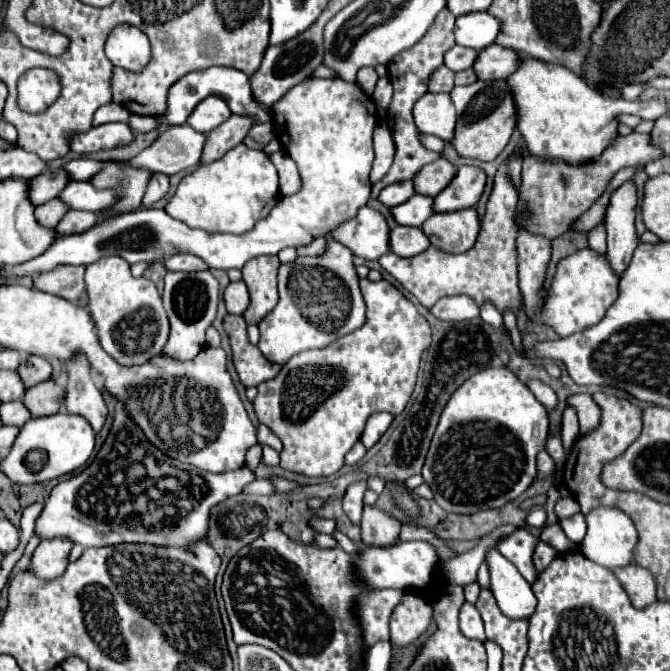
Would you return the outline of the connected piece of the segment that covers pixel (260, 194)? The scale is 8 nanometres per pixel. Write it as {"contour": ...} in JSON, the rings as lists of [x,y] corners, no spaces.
{"contour":[[[240,143],[222,159],[210,165],[200,165],[188,173],[180,181],[174,197],[166,203],[164,211],[188,227],[202,229],[206,233],[242,235],[248,233],[258,219],[264,219],[278,199],[278,173],[270,157],[264,151],[248,149]]]}

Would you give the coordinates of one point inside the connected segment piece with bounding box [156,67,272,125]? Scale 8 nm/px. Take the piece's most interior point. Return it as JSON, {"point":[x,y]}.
{"point":[233,86]}

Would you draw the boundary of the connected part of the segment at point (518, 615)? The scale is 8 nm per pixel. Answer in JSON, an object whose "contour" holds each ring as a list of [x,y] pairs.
{"contour":[[[496,549],[486,551],[486,565],[490,571],[490,589],[504,615],[512,619],[524,619],[534,613],[536,597],[532,587],[518,575],[518,569]]]}

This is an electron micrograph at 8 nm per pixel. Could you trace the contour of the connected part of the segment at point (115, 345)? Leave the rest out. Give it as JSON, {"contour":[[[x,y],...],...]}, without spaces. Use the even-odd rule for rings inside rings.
{"contour":[[[102,257],[98,263],[92,263],[90,267],[86,267],[86,295],[88,295],[90,315],[96,321],[100,345],[118,363],[122,363],[122,365],[146,363],[164,349],[164,345],[168,341],[170,325],[168,325],[168,317],[166,317],[166,311],[162,305],[162,297],[150,279],[132,277],[130,265],[124,259]]]}

